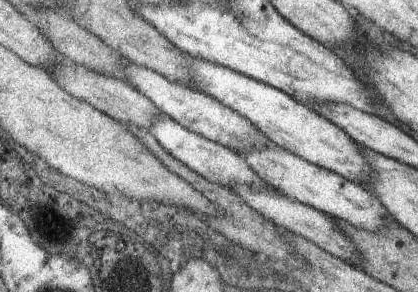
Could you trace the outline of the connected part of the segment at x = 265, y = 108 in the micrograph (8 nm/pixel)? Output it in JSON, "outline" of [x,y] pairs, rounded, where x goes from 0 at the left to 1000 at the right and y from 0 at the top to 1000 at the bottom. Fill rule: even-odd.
{"outline":[[[464,199],[464,247],[490,325],[593,404],[653,493],[864,634],[871,634],[871,616],[880,623],[880,610],[890,610],[890,575],[876,534],[866,534],[861,497],[818,438],[756,384],[749,363],[720,356],[672,305],[488,199]]]}

